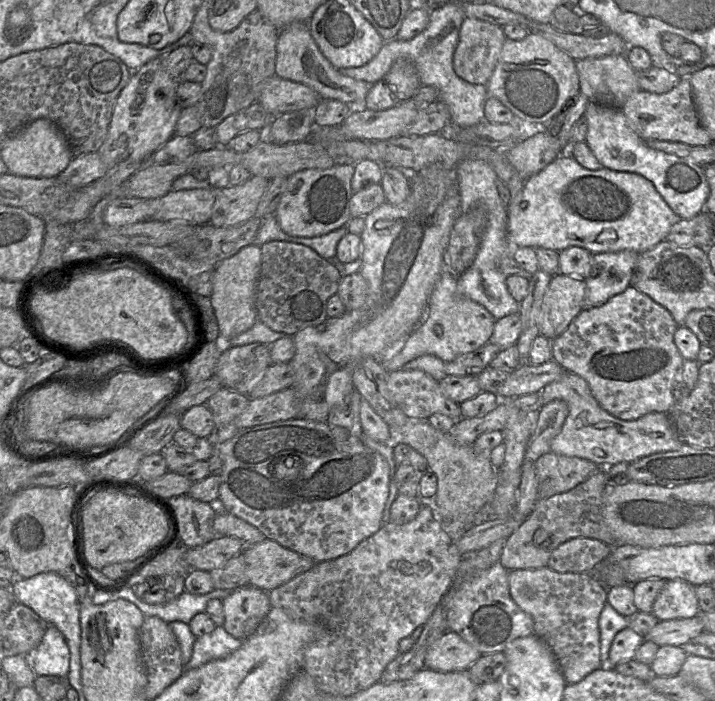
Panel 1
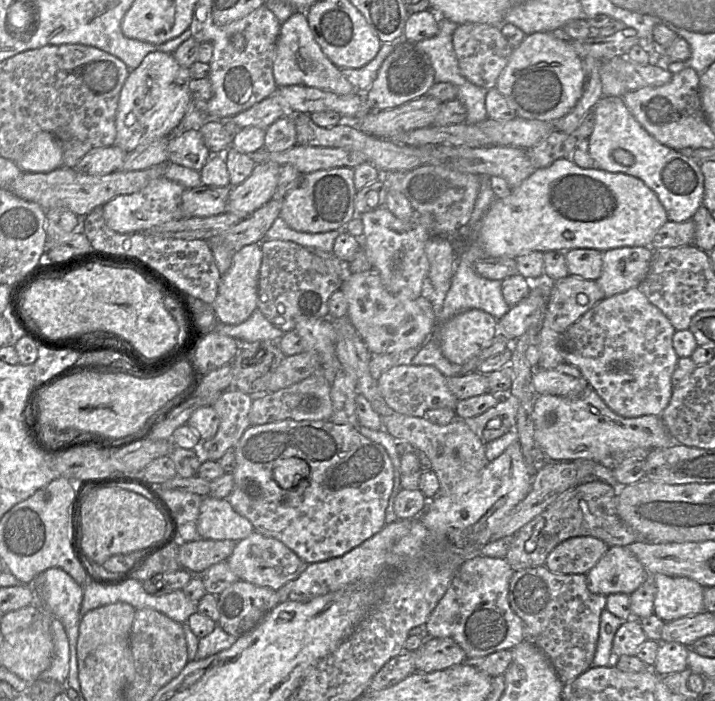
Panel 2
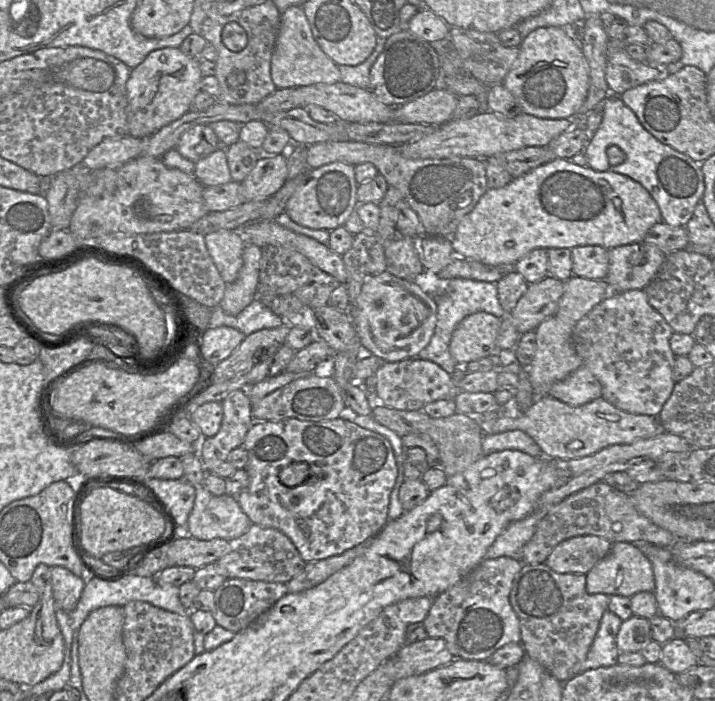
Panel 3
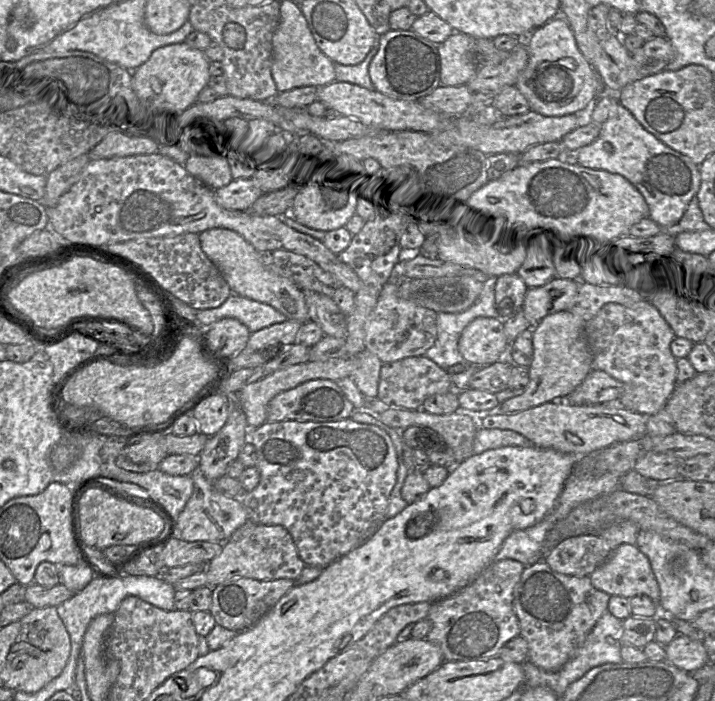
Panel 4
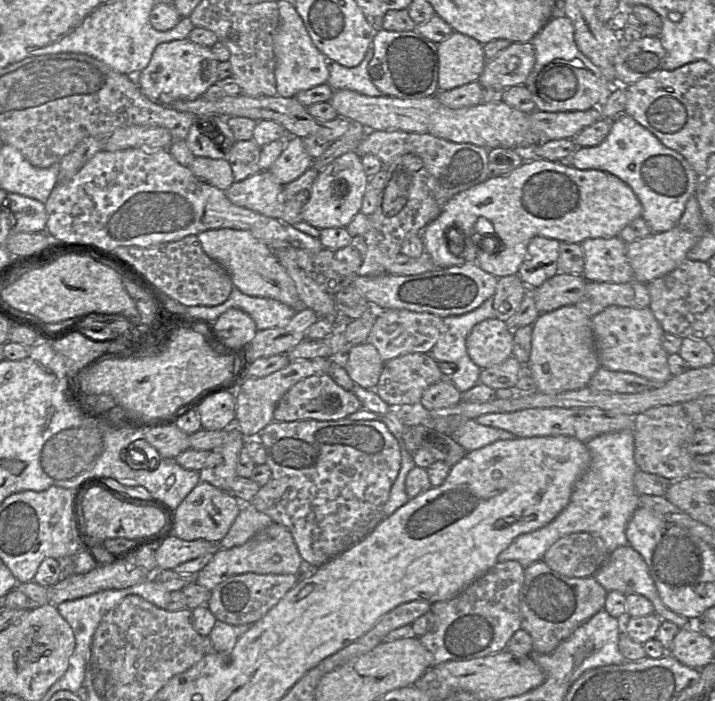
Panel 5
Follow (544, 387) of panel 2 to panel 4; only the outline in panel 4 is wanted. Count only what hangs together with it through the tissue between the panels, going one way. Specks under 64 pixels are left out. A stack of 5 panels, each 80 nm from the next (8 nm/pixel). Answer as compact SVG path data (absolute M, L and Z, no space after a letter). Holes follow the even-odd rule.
M591 370L584 381L566 398L571 404L588 405L616 401L623 383L602 370Z

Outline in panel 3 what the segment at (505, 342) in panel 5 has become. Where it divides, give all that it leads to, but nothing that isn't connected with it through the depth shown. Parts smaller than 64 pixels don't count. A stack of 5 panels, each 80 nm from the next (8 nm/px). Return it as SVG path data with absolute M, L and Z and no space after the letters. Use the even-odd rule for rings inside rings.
M487 312L465 317L455 328L450 341L450 352L459 365L492 356L497 352L496 339L501 319Z

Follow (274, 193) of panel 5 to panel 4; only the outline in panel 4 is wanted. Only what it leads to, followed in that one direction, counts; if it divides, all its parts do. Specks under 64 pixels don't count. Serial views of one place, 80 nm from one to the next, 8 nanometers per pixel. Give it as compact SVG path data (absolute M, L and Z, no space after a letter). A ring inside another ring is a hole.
M253 178L233 180L229 185L214 191L217 204L231 211L247 211L264 193Z

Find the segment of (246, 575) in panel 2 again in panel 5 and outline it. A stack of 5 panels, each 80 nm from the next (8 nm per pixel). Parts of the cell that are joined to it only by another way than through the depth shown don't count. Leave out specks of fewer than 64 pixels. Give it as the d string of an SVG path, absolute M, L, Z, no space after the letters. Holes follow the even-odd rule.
M272 523L241 546L219 549L212 560L196 574L195 583L204 586L211 592L221 582L239 574L297 575L301 563L302 557L289 529L281 524Z

